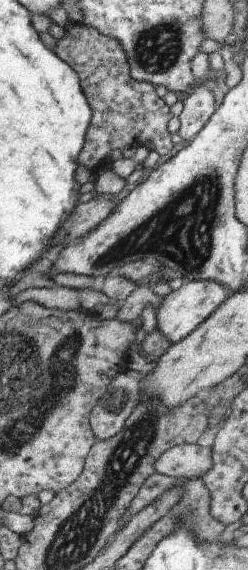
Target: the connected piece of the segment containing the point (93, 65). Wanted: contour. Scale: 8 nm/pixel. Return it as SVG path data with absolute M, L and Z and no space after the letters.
M71 22L65 30L64 36L56 39L53 51L79 75L81 87L93 111L87 129L87 143L81 149L77 163L93 171L102 162L109 161L113 151L123 152L137 145L150 145L160 156L169 154L174 147L168 129L172 111L159 98L154 85L131 79L123 47L113 41L114 37L102 34L96 27L83 22Z

